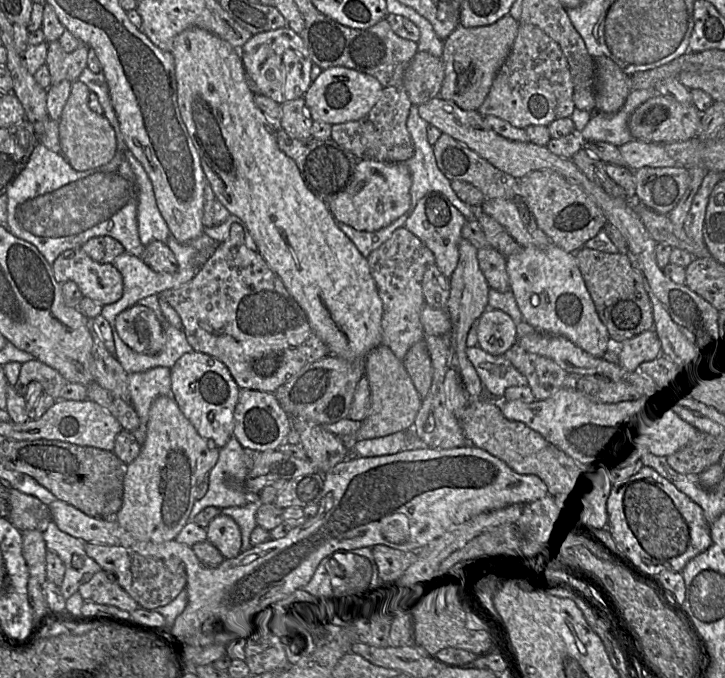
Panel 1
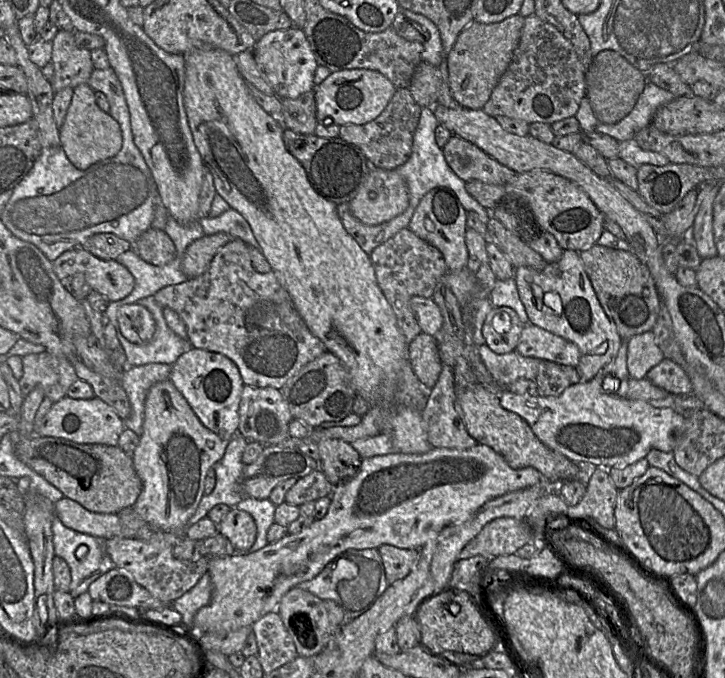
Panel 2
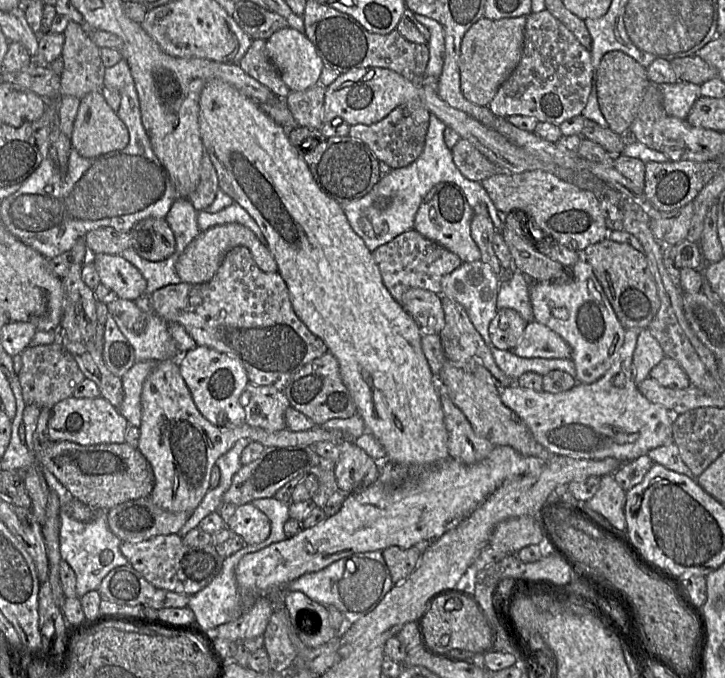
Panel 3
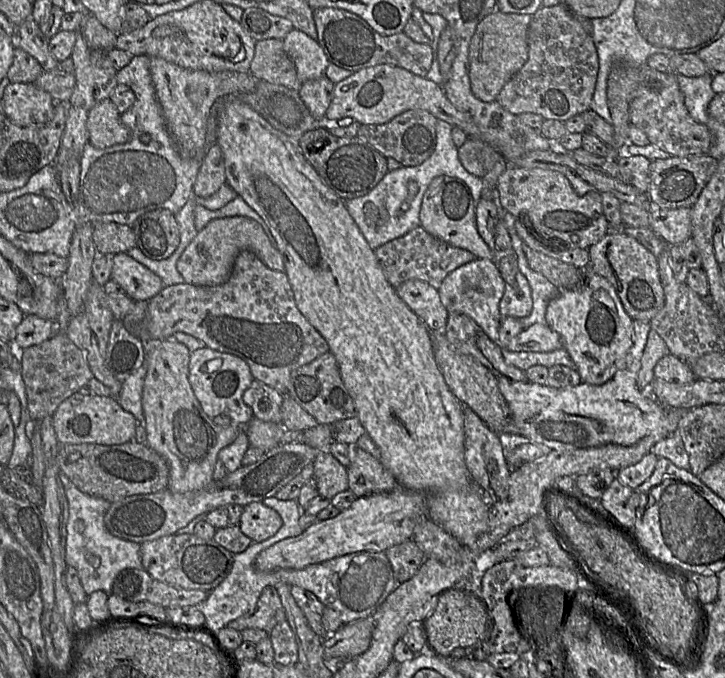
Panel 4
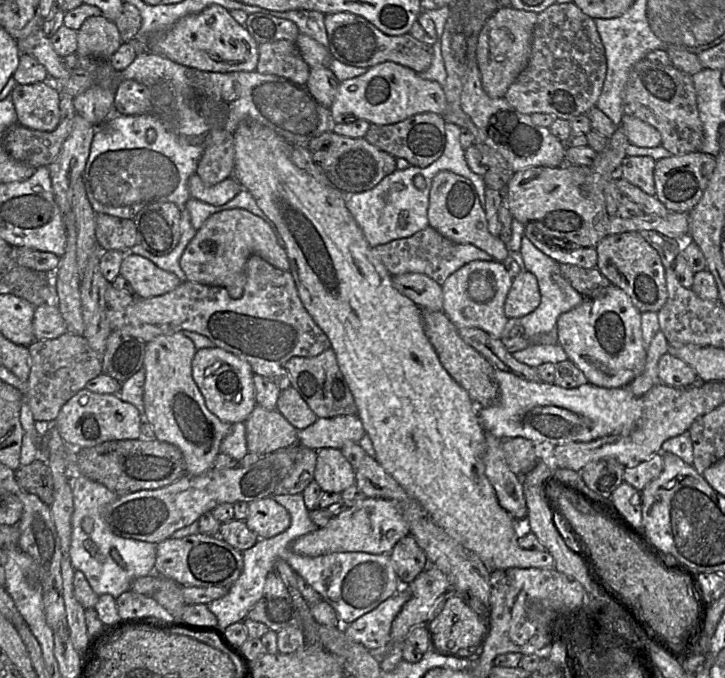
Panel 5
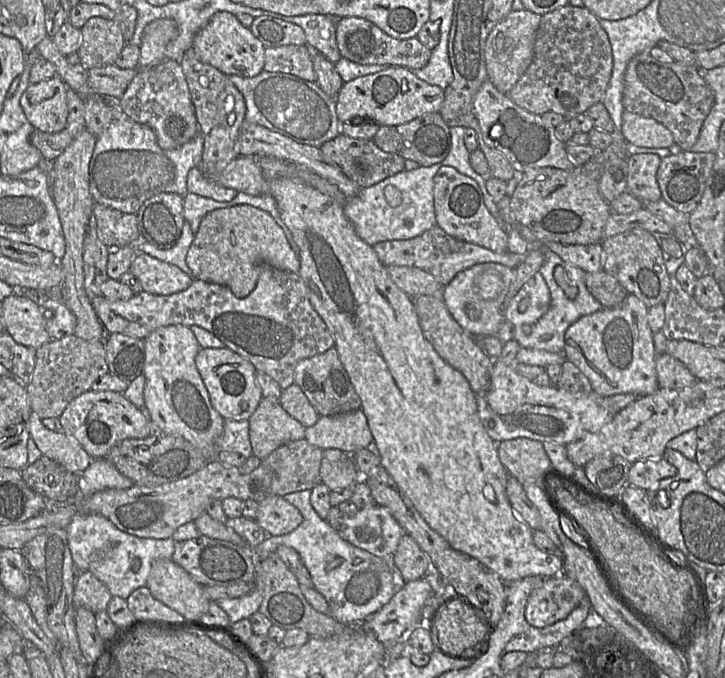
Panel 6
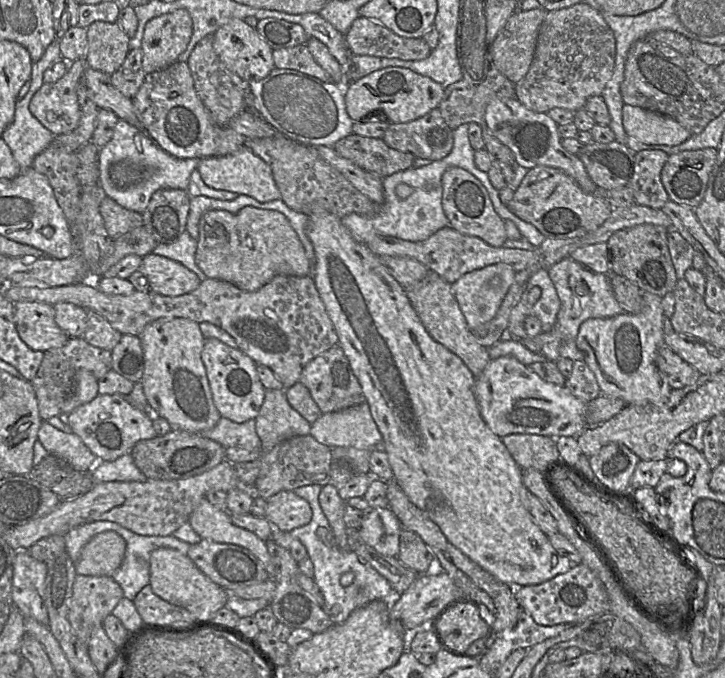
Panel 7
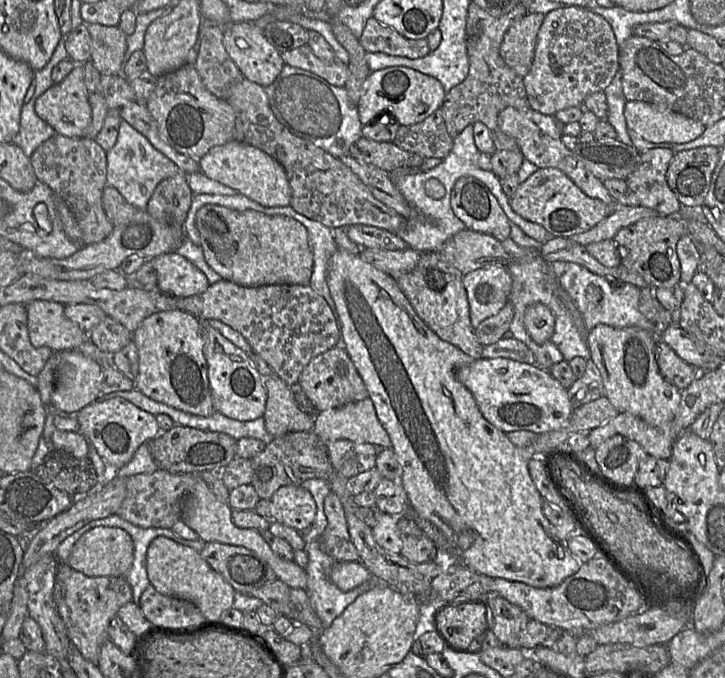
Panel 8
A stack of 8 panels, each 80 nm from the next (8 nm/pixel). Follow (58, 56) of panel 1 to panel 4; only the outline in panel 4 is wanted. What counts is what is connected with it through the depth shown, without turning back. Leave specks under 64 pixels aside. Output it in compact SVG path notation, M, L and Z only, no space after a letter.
M78 31L70 57L76 85L69 103L88 112L98 102L109 99L118 84L117 72L106 52L90 48Z

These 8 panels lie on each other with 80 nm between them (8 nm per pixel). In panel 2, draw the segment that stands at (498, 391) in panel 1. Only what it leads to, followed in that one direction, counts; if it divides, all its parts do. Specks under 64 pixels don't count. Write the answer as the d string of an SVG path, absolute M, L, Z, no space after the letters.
M486 345L479 346L478 353L488 372L502 388L507 388L519 379L534 381L538 367L544 361L516 352L495 354Z

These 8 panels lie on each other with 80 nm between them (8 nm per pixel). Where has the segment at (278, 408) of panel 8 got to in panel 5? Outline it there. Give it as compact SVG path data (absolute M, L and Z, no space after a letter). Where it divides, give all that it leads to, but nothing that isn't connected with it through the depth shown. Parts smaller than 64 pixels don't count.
M256 405L245 421L246 444L248 452L264 456L279 449L293 447L298 442L298 430L292 426L276 409L267 410Z

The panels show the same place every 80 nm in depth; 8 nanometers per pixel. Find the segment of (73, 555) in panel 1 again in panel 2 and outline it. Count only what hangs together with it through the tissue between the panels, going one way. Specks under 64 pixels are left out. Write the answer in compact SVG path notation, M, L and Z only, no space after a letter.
M56 516L52 522L52 533L55 555L64 559L70 568L71 583L68 593L73 598L87 592L92 582L115 568L115 564L106 550L106 539L67 528Z

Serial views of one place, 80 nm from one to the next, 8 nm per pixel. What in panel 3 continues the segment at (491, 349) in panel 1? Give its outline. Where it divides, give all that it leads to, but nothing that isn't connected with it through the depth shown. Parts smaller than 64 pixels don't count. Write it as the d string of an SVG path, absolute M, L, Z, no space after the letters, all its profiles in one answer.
M497 310L488 327L492 346L498 350L511 351L520 341L525 326L525 321L515 310Z

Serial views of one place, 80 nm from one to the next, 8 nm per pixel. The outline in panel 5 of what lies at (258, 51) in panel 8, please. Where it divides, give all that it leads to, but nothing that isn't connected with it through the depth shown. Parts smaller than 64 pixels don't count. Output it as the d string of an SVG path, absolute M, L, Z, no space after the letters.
M210 5L201 12L179 19L170 29L130 40L137 55L157 54L175 63L205 72L229 73L255 71L258 43L244 25L239 24L227 9Z

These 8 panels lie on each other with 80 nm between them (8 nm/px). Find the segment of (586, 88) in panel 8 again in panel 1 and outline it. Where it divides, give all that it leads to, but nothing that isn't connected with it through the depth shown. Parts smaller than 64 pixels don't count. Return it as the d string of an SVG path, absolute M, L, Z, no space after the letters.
M523 23L508 57L477 111L522 129L530 125L548 126L555 120L572 115L575 110L573 90L568 62L559 44L537 26Z

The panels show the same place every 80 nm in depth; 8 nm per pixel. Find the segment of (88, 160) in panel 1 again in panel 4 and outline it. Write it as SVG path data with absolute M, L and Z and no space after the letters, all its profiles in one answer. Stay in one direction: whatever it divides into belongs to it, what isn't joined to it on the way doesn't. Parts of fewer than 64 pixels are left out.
M110 99L98 102L88 111L88 142L96 148L107 148L129 141L130 132L121 122L120 113Z

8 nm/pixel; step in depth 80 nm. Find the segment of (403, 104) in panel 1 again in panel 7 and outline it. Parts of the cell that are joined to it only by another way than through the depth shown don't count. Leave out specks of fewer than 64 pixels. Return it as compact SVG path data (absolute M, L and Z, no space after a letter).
M436 108L411 122L391 123L382 140L389 147L412 153L416 158L437 161L445 158L452 150L452 131L440 109Z

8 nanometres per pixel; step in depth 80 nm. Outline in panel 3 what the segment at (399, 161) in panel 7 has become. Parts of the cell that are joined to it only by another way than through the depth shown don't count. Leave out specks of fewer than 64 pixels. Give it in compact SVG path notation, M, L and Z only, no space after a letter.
M296 127L288 132L288 137L322 191L341 205L366 195L383 175L384 165L365 143L353 137L326 137L319 129L309 127Z

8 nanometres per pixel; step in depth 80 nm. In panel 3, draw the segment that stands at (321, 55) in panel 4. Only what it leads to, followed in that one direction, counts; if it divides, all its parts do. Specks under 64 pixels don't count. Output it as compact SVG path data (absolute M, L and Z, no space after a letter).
M292 27L280 29L266 40L266 51L290 91L303 91L318 83L324 64L304 33Z

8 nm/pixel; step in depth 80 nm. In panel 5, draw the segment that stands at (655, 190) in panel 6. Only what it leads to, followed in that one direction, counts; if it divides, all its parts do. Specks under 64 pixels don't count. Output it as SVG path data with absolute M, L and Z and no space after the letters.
M627 156L618 169L620 177L637 186L650 196L655 196L654 167L656 160L649 156Z

